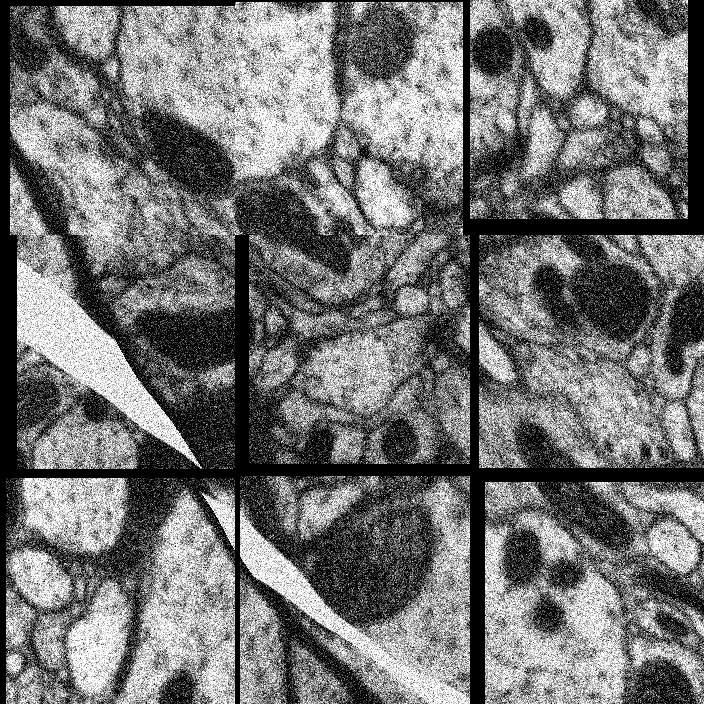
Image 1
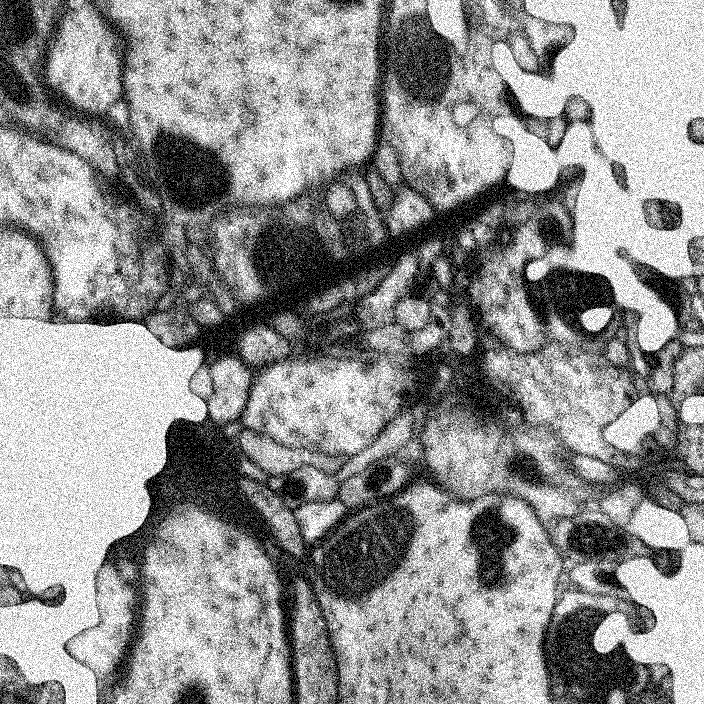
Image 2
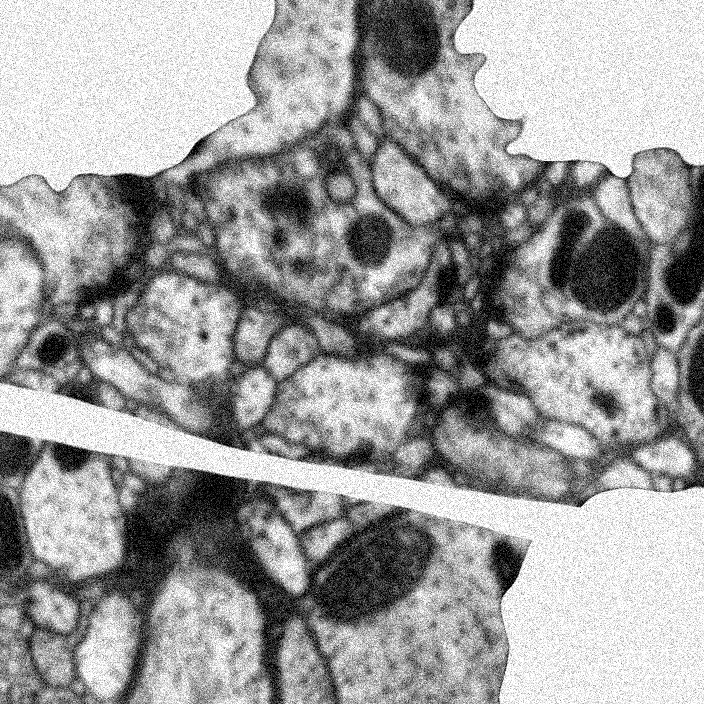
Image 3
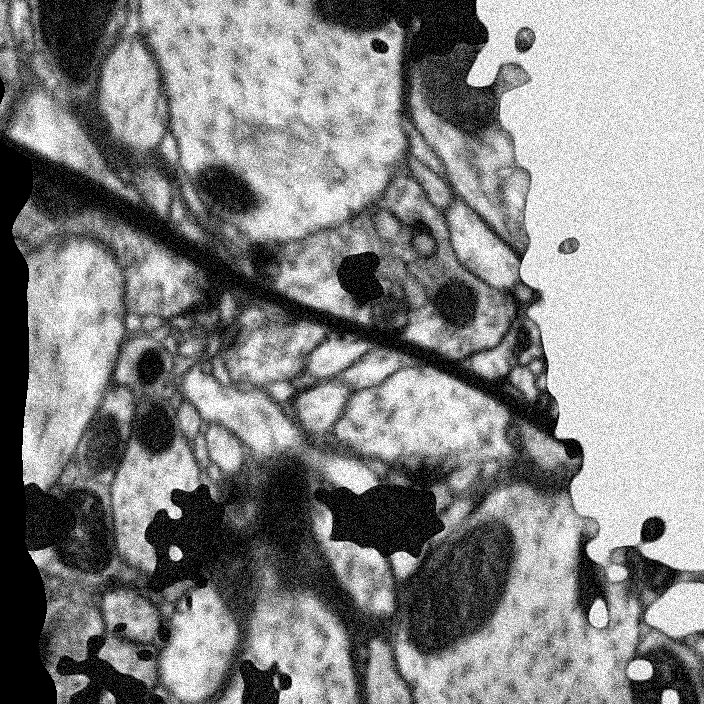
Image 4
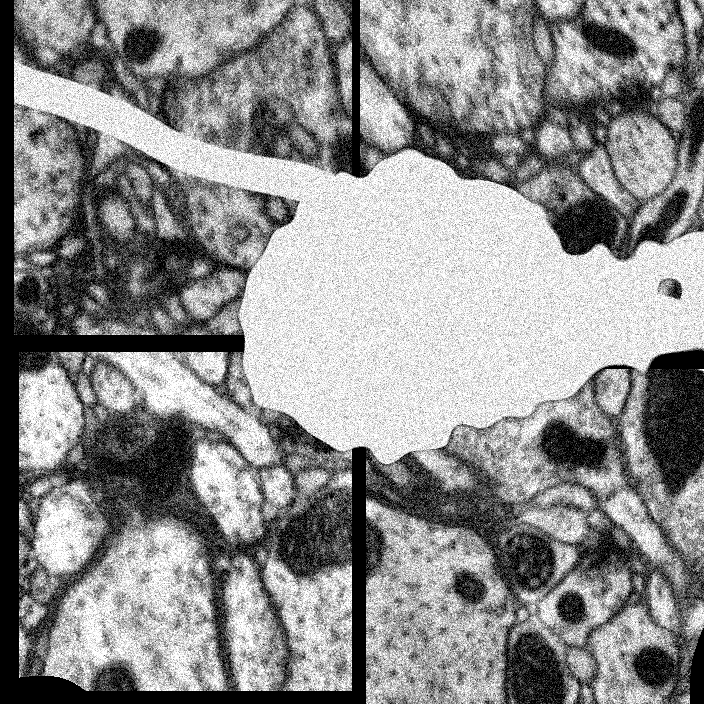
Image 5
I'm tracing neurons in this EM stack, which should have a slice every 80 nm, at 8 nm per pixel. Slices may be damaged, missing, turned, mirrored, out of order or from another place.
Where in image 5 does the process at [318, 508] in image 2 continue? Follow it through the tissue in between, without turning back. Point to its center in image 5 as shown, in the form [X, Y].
[278, 485]

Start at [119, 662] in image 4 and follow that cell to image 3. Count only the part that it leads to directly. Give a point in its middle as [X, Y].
[53, 655]

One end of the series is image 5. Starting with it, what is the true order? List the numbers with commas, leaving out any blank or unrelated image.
5, 4, 3, 2, 1

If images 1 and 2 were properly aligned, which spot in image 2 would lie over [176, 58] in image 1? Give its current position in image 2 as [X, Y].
[200, 74]

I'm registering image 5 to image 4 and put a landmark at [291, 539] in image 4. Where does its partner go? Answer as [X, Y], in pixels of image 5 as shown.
[171, 464]

